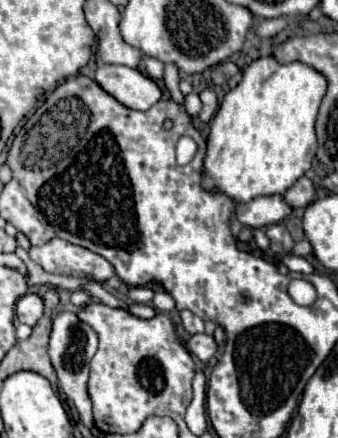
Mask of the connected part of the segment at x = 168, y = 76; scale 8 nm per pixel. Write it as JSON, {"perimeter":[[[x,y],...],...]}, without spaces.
{"perimeter":[[[167,64],[165,66],[165,84],[167,84],[167,88],[169,88],[169,92],[171,92],[171,98],[177,102],[177,104],[181,104],[183,106],[183,94],[181,94],[181,90],[179,90],[179,68],[177,68],[177,64]]]}

